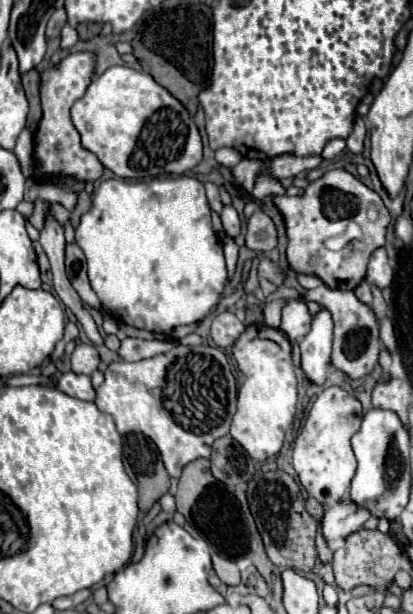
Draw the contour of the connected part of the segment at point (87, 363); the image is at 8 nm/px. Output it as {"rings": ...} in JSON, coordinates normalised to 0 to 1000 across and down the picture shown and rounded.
{"rings":[[[186,560],[172,577],[172,603],[182,609],[220,609],[240,596],[240,577],[225,560]]]}

